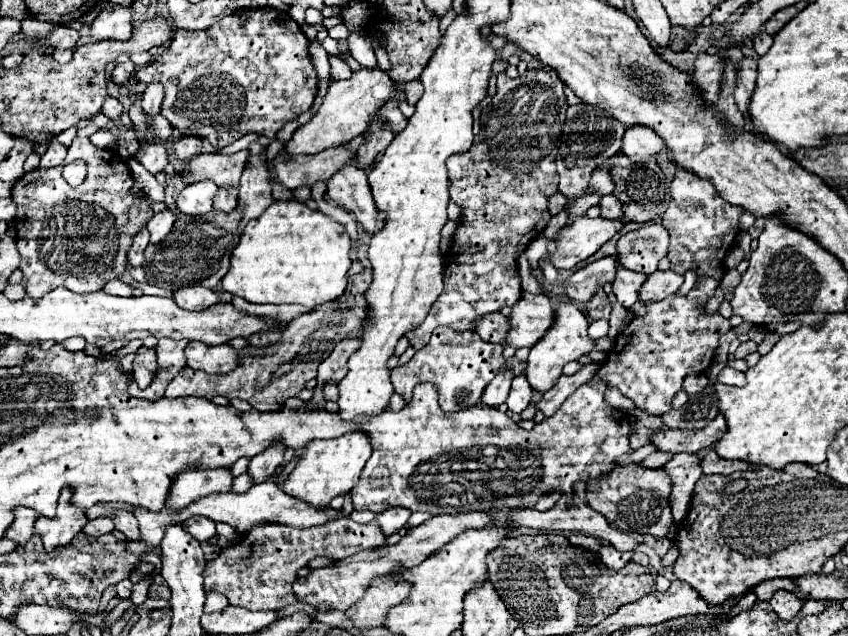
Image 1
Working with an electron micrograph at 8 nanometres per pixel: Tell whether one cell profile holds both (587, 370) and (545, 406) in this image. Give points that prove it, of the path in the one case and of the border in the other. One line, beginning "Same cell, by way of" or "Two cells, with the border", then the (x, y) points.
Same cell, by way of (547, 406)

